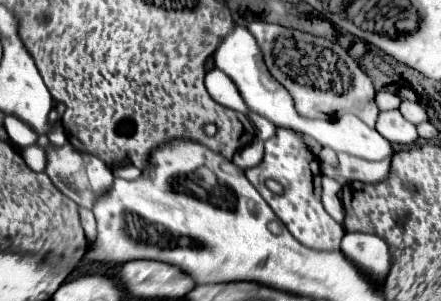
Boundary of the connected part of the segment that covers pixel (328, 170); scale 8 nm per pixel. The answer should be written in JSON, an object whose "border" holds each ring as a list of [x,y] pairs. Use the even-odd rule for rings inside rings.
{"border":[[[337,153],[337,165],[327,165],[321,161],[321,173],[335,179],[341,185],[363,181],[363,183],[379,183],[385,181],[391,173],[391,159],[367,161],[355,155]]]}

